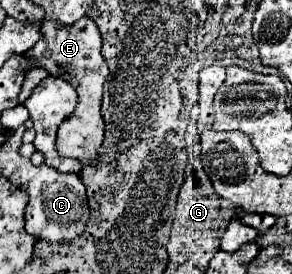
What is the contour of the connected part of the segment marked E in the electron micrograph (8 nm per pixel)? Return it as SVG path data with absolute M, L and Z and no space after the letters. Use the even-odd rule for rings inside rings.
M83 17L73 25L59 25L45 21L41 27L41 39L25 53L25 59L33 59L35 67L43 67L49 75L67 75L65 79L77 91L77 107L69 119L65 119L57 131L57 153L61 157L73 157L81 163L93 163L103 143L103 117L101 117L101 95L103 83L109 75L109 67L101 55L101 35L93 19Z

